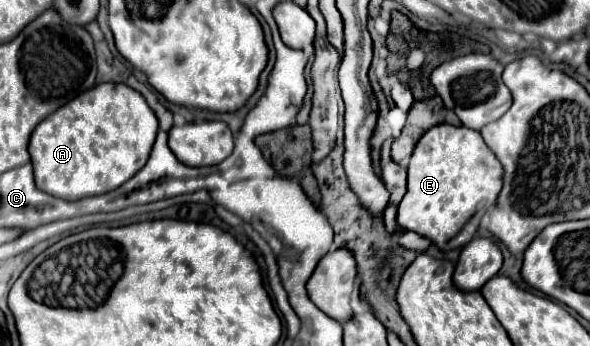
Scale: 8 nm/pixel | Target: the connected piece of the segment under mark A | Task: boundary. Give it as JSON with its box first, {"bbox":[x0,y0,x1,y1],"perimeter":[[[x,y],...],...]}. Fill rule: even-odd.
{"bbox":[29,83,157,201],"perimeter":[[[99,83],[35,127],[29,141],[35,185],[65,201],[109,193],[147,163],[155,135],[157,117],[141,93],[123,83]]]}

